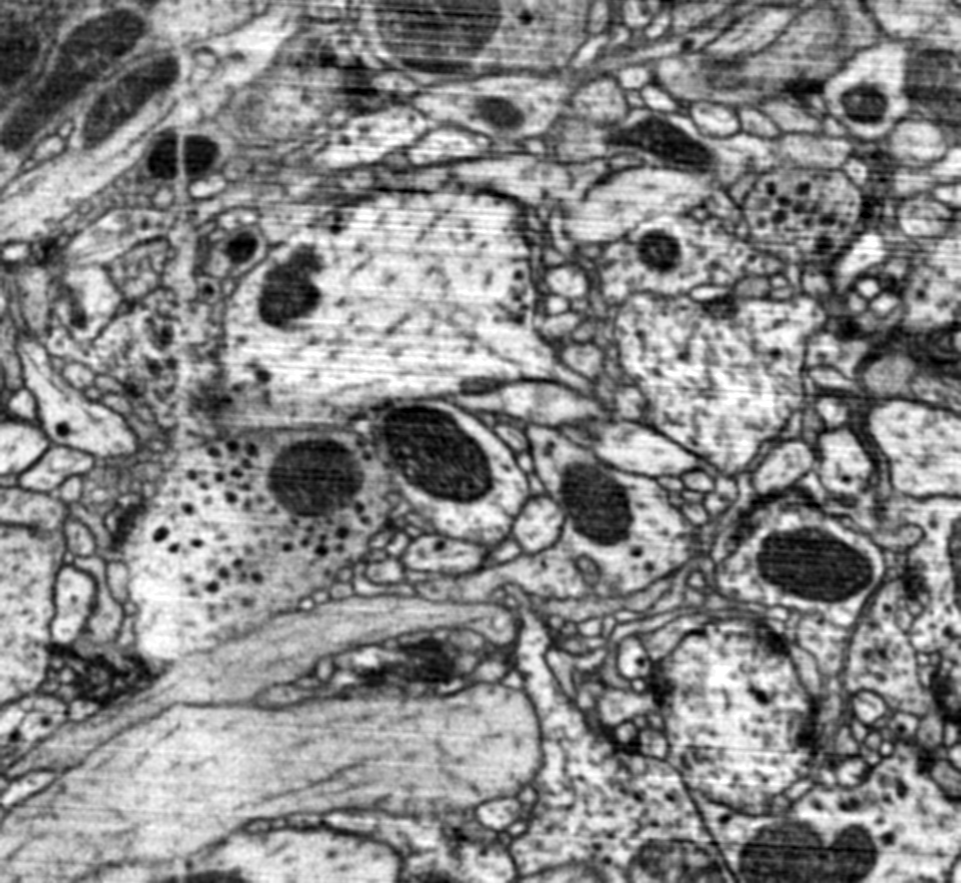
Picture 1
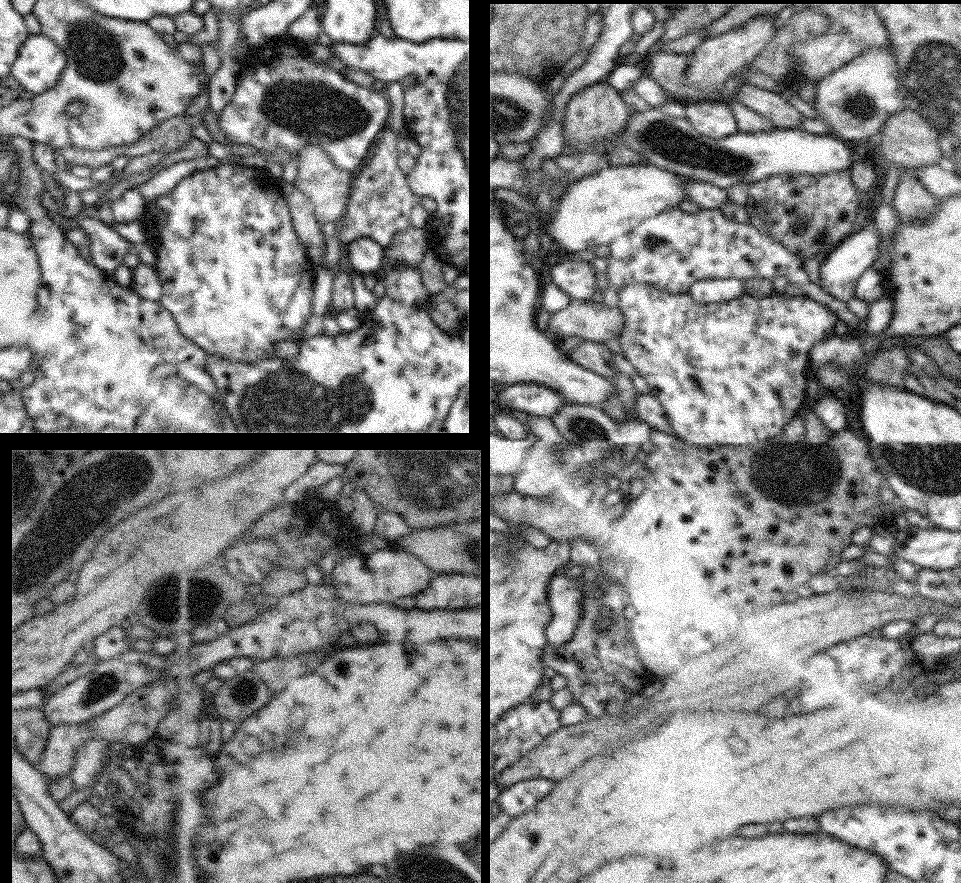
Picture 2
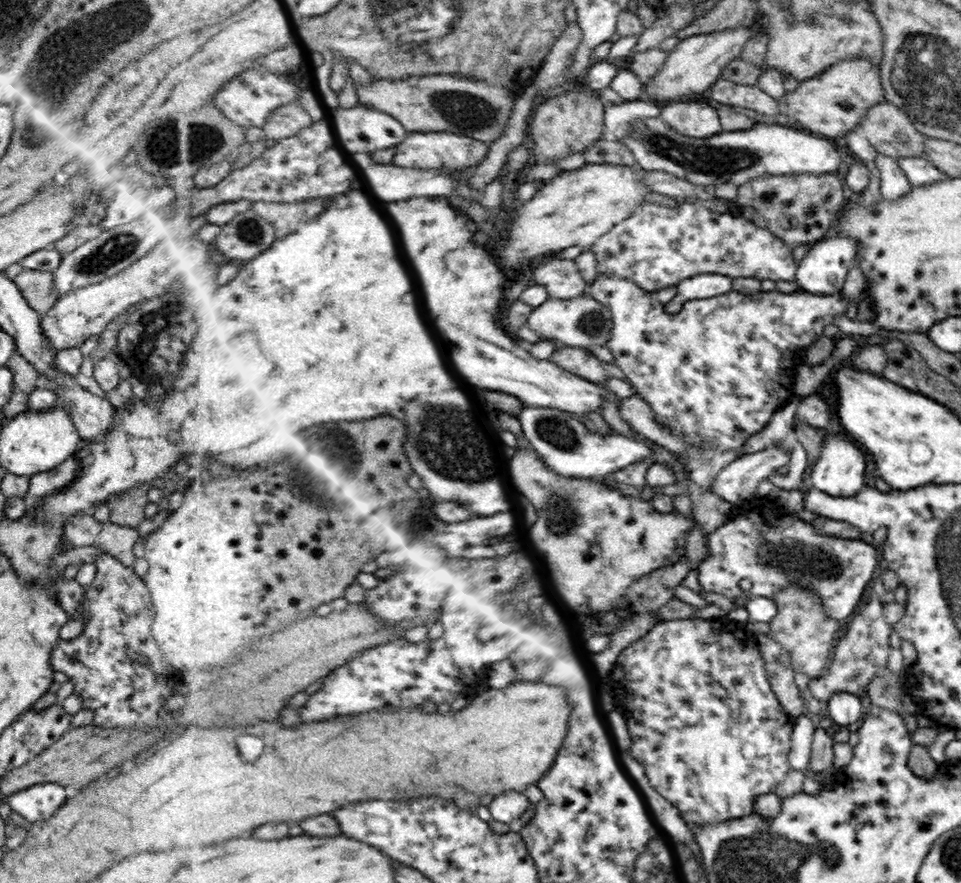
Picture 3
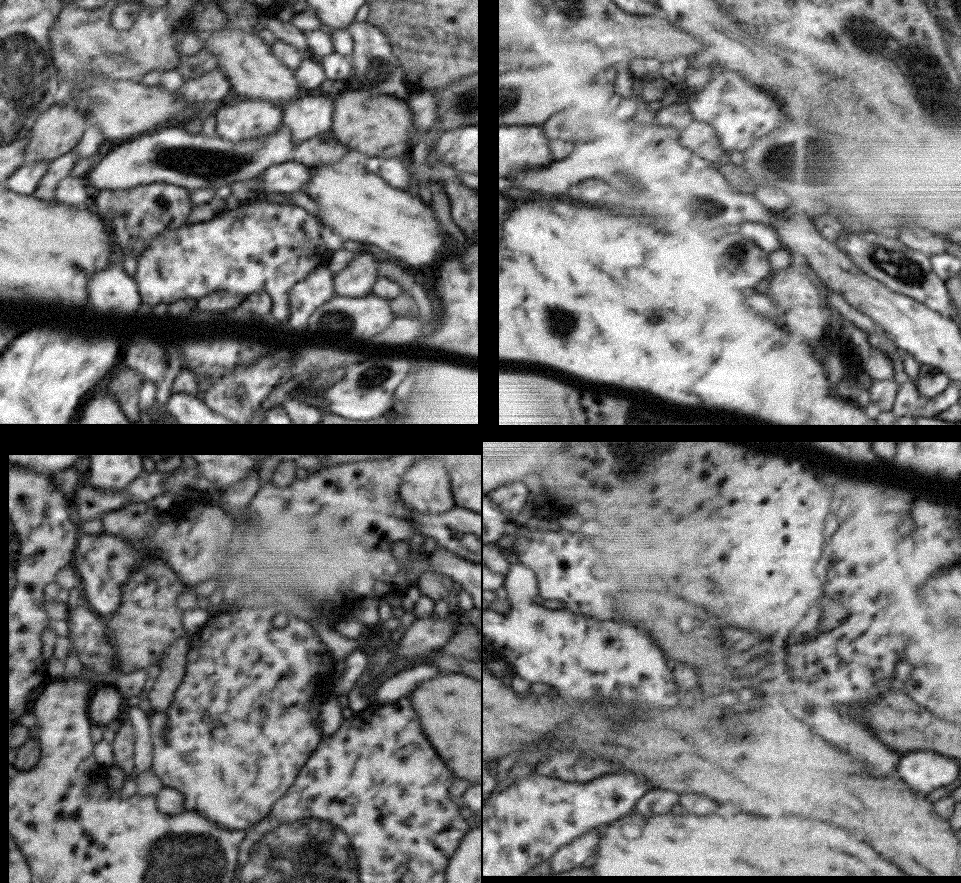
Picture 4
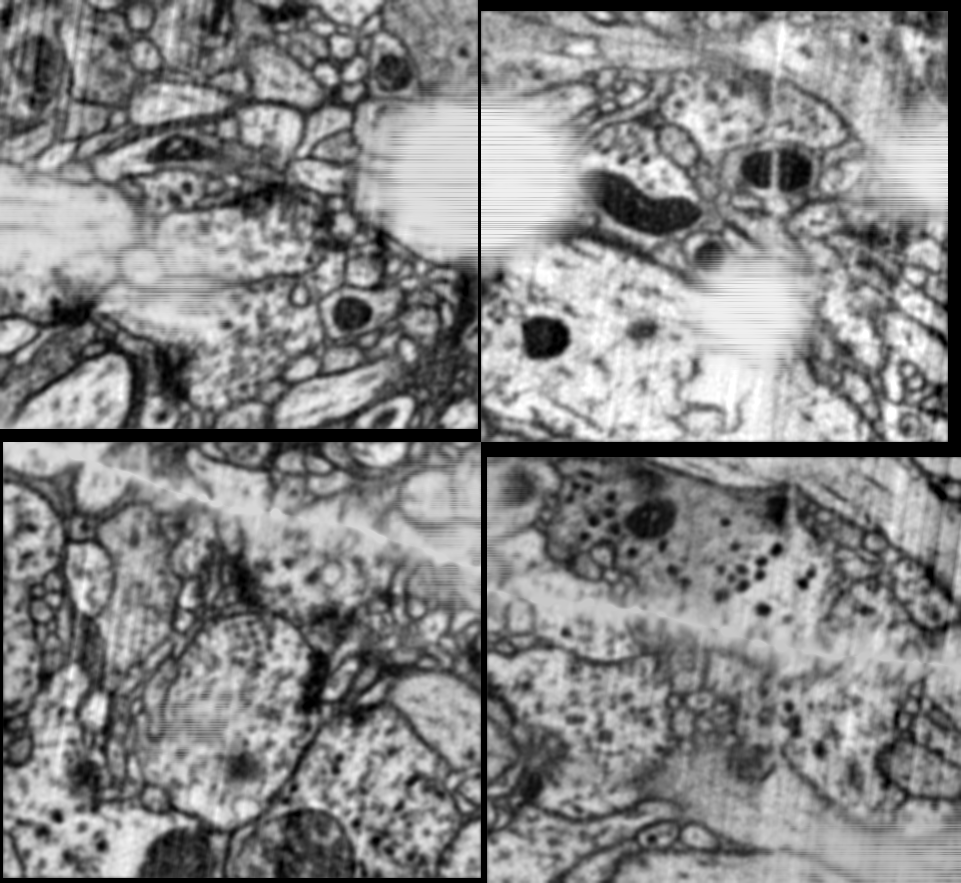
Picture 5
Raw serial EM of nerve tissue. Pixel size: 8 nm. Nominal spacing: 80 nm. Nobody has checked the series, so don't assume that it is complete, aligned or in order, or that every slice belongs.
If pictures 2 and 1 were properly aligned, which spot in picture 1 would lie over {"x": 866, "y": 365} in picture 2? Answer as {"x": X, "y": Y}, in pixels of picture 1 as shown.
{"x": 865, "y": 367}

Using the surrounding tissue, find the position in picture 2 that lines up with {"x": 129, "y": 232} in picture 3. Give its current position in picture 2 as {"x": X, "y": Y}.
{"x": 114, "y": 673}

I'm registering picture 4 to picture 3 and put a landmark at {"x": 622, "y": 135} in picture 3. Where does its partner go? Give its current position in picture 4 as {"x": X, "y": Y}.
{"x": 310, "y": 129}

